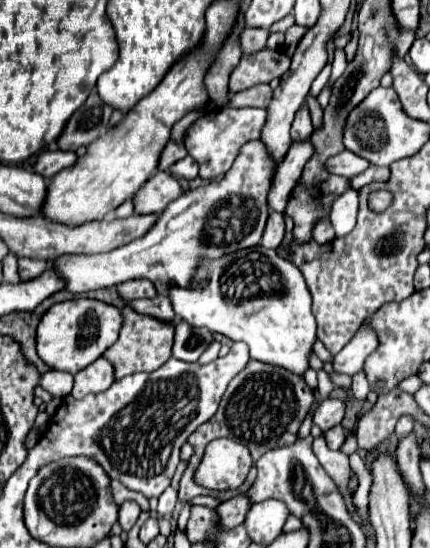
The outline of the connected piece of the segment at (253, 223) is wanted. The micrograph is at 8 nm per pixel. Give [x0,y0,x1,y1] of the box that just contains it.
[51,140,275,296]

